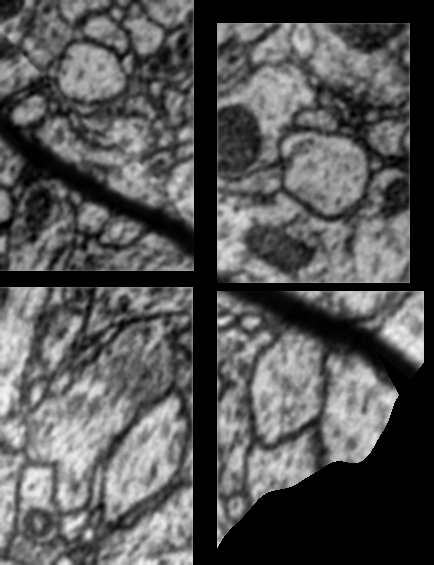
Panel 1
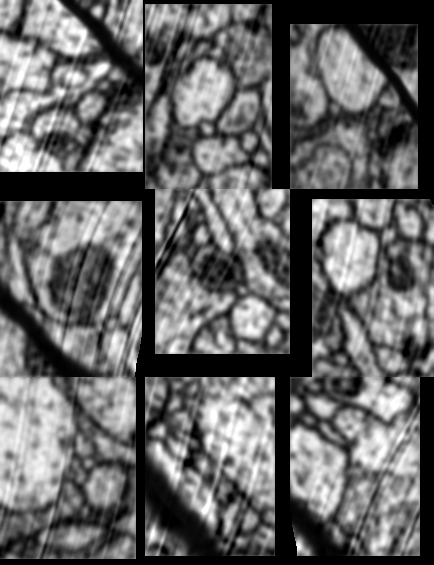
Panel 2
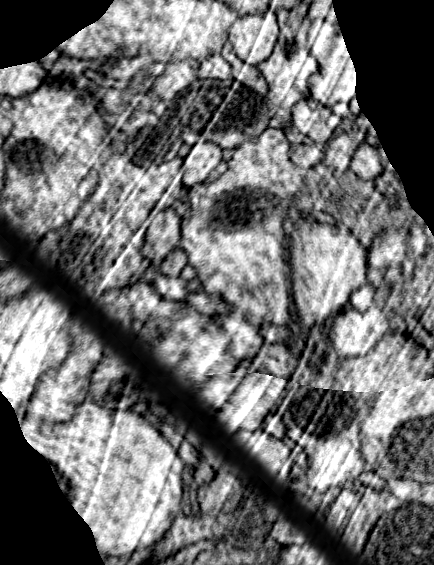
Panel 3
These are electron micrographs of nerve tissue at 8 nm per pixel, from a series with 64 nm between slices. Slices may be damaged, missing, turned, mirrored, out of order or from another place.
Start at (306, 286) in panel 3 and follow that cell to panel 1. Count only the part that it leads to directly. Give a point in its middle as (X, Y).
(88, 73)

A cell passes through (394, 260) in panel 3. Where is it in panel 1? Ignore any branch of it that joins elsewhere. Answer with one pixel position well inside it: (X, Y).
(98, 29)

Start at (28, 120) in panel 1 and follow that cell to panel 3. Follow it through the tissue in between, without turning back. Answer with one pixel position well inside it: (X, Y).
(367, 163)

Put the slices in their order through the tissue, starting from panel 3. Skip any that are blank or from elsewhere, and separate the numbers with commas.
3, 2, 1

